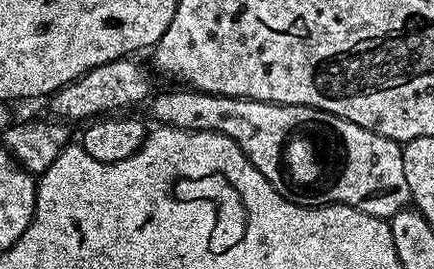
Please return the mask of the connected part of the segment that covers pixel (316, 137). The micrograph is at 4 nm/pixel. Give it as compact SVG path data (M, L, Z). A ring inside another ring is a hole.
M193 89L178 90L182 91L160 92L161 90L159 90L149 100L148 108L150 107L150 115L155 119L153 122L163 127L175 127L176 129L184 129L185 131L215 131L216 133L224 133L228 137L232 137L232 141L236 141L236 145L240 145L240 149L248 157L248 161L252 161L252 165L256 165L256 169L260 169L260 173L264 173L267 181L274 186L276 193L280 193L288 201L292 201L301 207L327 207L330 203L339 203L340 205L348 205L360 213L368 213L372 217L380 217L387 221L396 213L407 210L411 198L410 190L408 189L408 180L404 177L403 144L398 143L395 139L380 137L380 133L372 133L360 125L352 125L352 121L344 121L344 117L336 117L332 113L321 111L315 107L265 103L264 101L252 101L251 99L233 99L232 97L224 97L223 95L205 95L202 91L195 91Z

